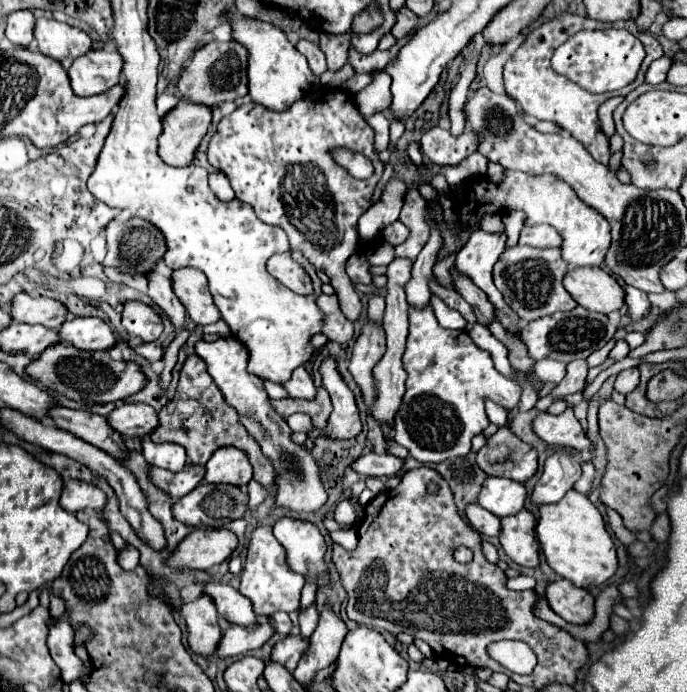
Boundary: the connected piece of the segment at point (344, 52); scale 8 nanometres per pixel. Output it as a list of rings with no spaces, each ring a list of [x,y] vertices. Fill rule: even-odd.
[[[320,34],[320,50],[324,52],[326,60],[328,60],[328,70],[332,72],[338,72],[344,64],[346,64],[346,58],[348,58],[348,34],[346,36],[326,36],[326,34]]]

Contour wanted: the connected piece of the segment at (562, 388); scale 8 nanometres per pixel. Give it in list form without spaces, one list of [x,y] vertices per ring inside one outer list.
[[[572,360],[568,364],[568,372],[564,376],[564,380],[552,390],[552,396],[562,398],[564,394],[572,394],[584,388],[584,380],[588,374],[588,362],[586,360]]]

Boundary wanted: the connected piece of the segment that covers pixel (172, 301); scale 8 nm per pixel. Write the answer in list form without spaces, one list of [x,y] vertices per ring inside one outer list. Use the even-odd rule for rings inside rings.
[[[150,270],[146,278],[148,278],[148,296],[172,318],[176,332],[182,330],[182,326],[186,324],[186,314],[182,302],[172,290],[172,280],[162,276],[158,270]]]

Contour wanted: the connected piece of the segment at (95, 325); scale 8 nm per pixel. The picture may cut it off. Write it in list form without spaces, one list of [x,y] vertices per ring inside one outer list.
[[[72,318],[64,322],[60,338],[88,352],[104,352],[116,346],[116,336],[102,318]]]

